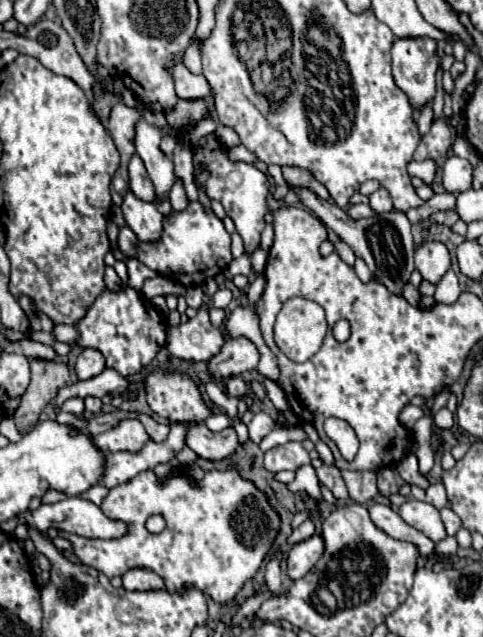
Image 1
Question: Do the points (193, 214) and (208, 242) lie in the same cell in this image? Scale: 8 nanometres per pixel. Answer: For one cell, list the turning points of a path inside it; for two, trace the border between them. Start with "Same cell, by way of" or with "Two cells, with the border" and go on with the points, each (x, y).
Same cell, by way of (204, 227)

